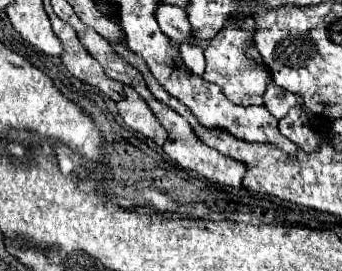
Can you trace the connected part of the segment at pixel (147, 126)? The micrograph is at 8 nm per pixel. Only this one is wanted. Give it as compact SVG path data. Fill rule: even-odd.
M129 86L125 88L125 100L121 100L117 104L119 114L123 116L125 124L141 134L145 134L147 138L151 138L155 144L163 146L163 142L167 140L167 130L163 130L163 126L159 126L155 114L151 114L151 108L147 106L147 102Z

